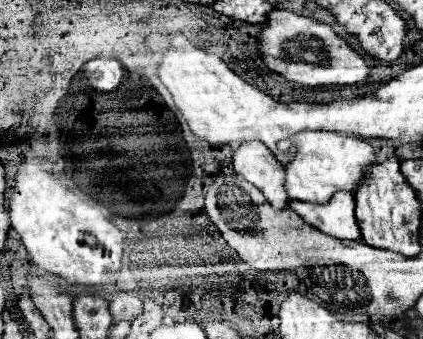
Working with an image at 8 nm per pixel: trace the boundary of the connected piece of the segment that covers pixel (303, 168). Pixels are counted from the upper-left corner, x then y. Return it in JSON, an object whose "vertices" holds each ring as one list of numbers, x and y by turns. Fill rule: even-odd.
{"vertices":[[301,131,291,139,279,143,279,149,289,149,289,147,295,147,297,153,295,159,285,167,287,173,285,189,289,197,297,201,327,203,337,191,355,193,367,175,367,167,371,163,377,163,375,149,371,147,369,141,355,139,349,135,339,135,339,133]]}

